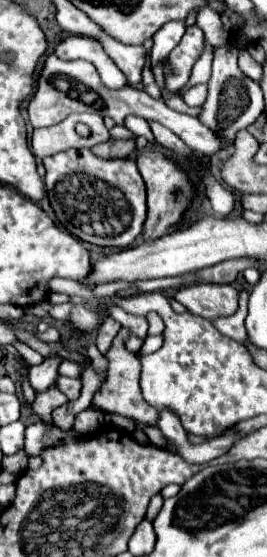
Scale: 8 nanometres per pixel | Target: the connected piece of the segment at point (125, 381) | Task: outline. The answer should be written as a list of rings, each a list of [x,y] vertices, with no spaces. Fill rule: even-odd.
[[[120,328],[120,332],[112,340],[108,352],[104,354],[104,358],[108,360],[108,384],[104,382],[104,386],[96,392],[96,396],[92,400],[92,408],[112,412],[112,414],[120,414],[120,416],[128,416],[128,418],[134,418],[142,424],[156,426],[158,410],[154,406],[150,406],[148,402],[144,402],[144,398],[140,394],[140,384],[138,384],[138,380],[140,380],[140,360],[136,358],[136,354],[132,354],[124,346],[128,336],[130,336],[130,330]]]

